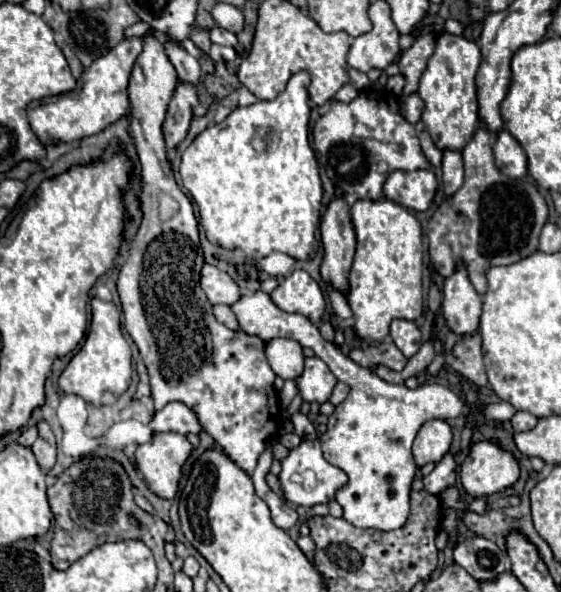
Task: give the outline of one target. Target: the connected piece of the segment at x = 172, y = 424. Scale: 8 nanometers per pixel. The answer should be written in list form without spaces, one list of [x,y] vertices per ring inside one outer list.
[[[168,402],[162,410],[154,412],[148,426],[154,432],[178,432],[178,434],[198,434],[202,426],[198,426],[198,418],[188,406],[182,402]]]

